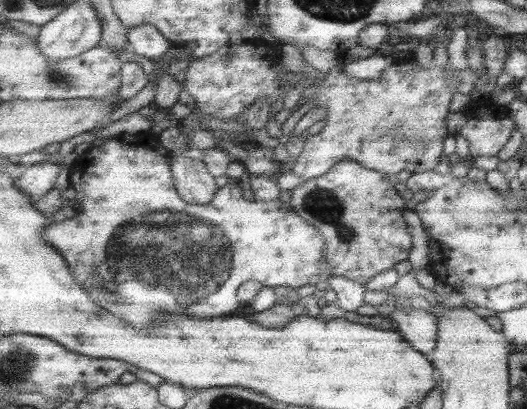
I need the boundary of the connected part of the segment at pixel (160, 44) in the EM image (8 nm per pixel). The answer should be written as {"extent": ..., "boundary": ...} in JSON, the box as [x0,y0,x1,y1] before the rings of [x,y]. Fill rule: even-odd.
{"extent":[128,25,175,59],"boundary":[[[139,25],[128,28],[129,48],[148,59],[160,59],[175,44],[170,42],[153,25]]]}

